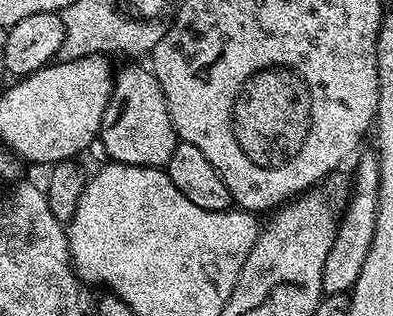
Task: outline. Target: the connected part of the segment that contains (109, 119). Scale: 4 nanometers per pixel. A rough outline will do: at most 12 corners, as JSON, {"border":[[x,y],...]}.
{"border":[[144,64],[119,67],[99,145],[113,162],[167,167],[177,144]]}

